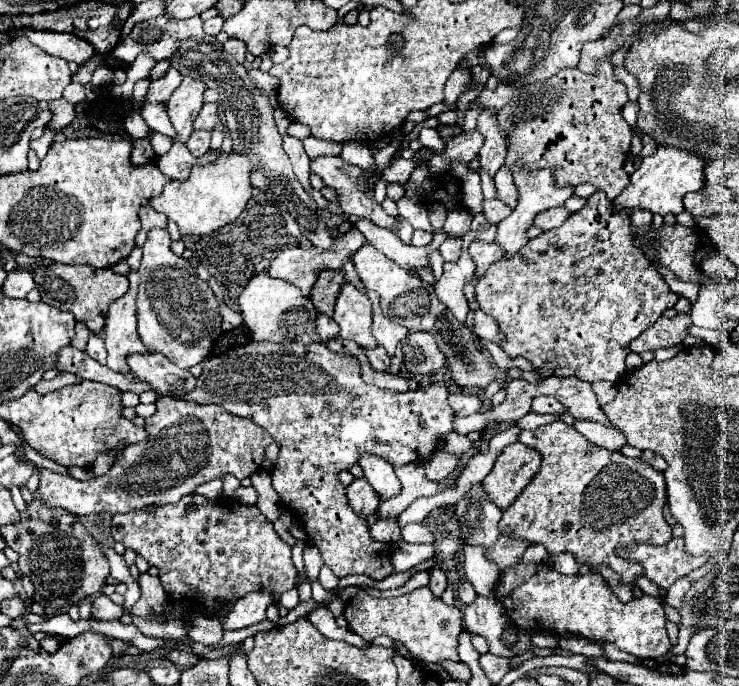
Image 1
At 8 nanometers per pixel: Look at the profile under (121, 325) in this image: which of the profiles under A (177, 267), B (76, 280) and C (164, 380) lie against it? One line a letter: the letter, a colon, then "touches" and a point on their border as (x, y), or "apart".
A: touches (136, 312)
B: touches (114, 301)
C: touches (129, 366)

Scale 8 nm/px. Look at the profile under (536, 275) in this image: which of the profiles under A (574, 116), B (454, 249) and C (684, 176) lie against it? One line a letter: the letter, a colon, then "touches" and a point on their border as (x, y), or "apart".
A: touches (605, 195)
B: apart
C: touches (615, 210)

